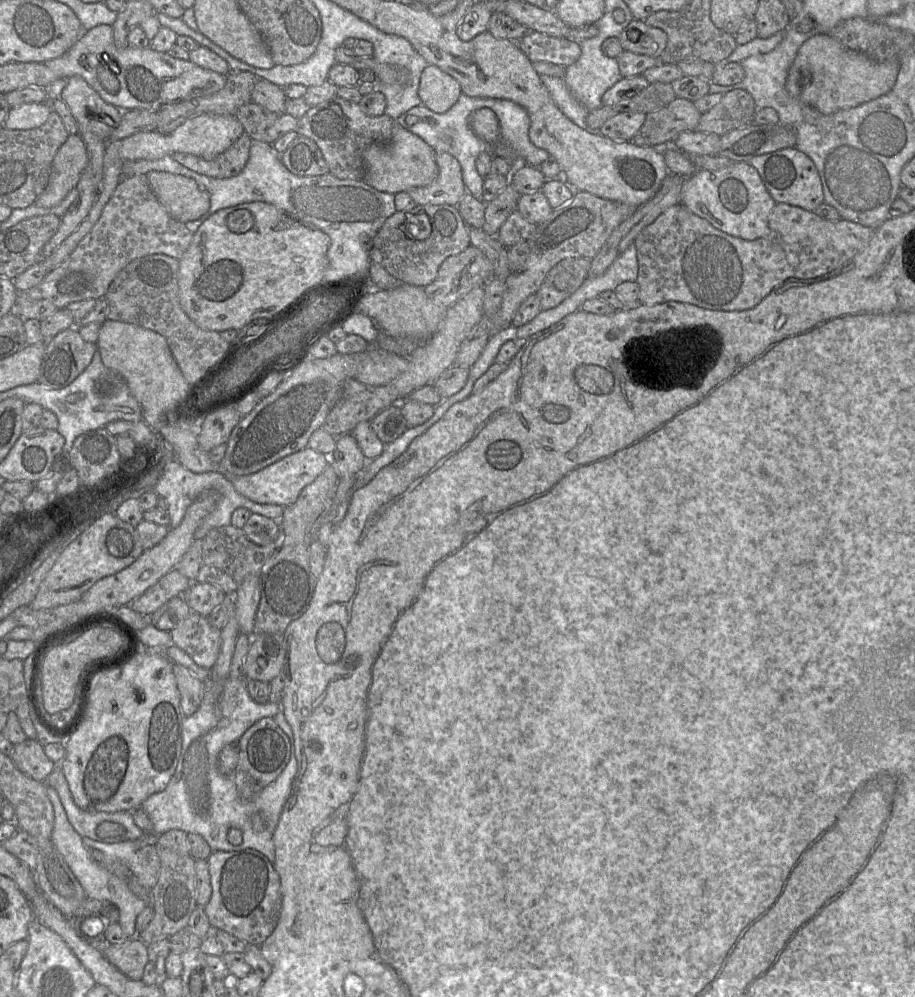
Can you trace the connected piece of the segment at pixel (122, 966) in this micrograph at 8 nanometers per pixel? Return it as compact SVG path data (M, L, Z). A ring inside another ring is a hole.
M138 935L122 944L107 944L101 950L104 957L126 977L141 981L149 958L147 945Z

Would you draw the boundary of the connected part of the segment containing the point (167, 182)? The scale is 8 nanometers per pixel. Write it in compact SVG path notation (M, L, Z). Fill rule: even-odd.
M161 171L146 176L161 205L179 222L197 220L209 211L210 195L195 180Z

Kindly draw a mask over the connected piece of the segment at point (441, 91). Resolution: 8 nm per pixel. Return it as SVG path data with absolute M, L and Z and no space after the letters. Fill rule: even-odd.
M435 65L422 71L418 95L422 104L436 113L449 110L462 94L459 82Z

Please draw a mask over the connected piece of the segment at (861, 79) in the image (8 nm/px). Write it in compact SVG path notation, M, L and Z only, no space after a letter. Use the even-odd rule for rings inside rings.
M816 34L800 46L789 68L785 88L793 99L829 115L886 94L894 86L899 69L897 58L876 61L846 48L828 34Z

